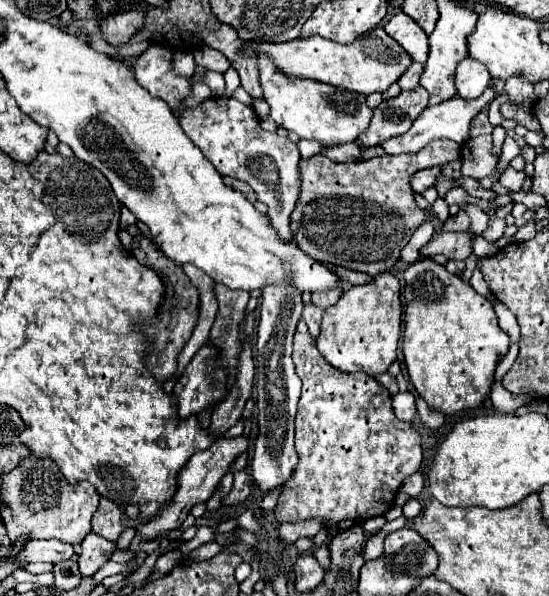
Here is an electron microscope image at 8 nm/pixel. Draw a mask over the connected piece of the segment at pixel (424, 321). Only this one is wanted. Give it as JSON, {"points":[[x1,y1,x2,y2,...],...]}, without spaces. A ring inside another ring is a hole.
{"points":[[429,258,405,270,403,296,407,304,403,354,419,396,445,416,479,408,491,392,497,364,509,350,509,334,499,328,491,302]]}

